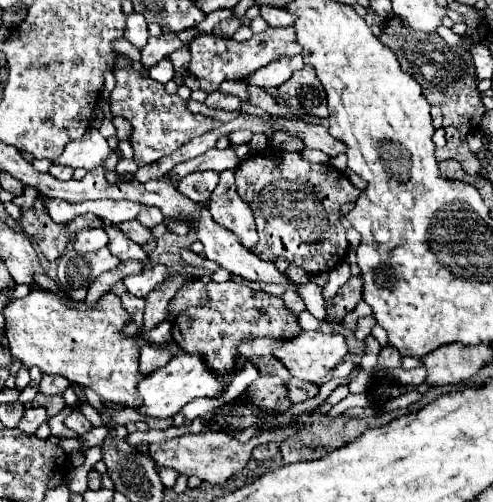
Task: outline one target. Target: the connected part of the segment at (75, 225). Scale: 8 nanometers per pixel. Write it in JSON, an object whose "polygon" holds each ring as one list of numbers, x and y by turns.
{"polygon":[[39,196,31,208,21,210,21,218,17,220,17,224,23,234,35,240,47,260,57,260,77,230,99,226,99,222,93,222,91,216,79,216,67,224,51,222,47,206,43,206,43,196]]}

